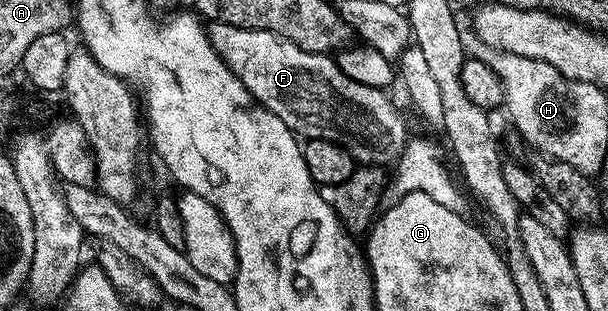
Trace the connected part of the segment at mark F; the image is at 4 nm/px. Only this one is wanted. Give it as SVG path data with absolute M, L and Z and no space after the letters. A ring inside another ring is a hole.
M210 21L207 32L219 59L249 88L258 105L283 119L298 138L339 143L362 166L392 166L404 151L405 121L389 102L390 94L384 89L355 83L355 79L343 75L332 56L303 51L266 29L244 29Z

